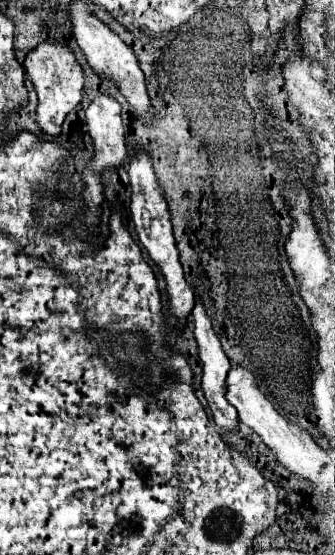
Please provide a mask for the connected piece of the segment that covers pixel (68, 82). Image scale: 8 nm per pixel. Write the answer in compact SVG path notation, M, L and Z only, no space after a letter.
M42 43L34 51L28 53L24 61L24 69L28 79L34 83L38 93L38 109L36 109L36 123L42 133L60 137L62 123L66 115L80 103L82 99L82 85L84 85L84 73L78 65L74 53L66 45L58 43Z

